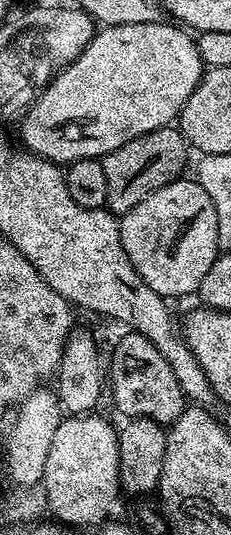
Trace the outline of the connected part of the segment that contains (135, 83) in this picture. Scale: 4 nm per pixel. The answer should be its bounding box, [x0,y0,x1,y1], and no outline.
[18,21,205,163]

